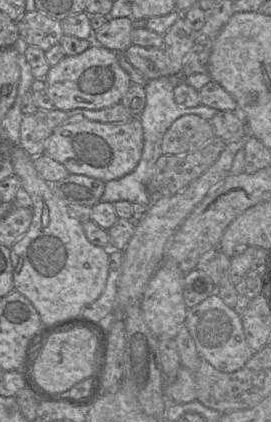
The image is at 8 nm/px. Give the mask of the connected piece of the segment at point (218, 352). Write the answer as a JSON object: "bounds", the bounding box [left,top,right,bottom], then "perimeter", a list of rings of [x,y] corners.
{"bounds":[184,293,255,373],"perimeter":[[[215,293],[189,308],[184,325],[193,338],[200,358],[217,370],[231,373],[241,369],[255,353],[246,341],[241,316]]]}

